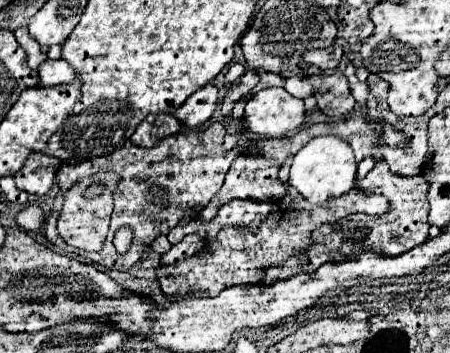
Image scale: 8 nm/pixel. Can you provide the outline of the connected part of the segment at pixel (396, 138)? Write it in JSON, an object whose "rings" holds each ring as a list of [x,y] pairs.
{"rings":[[[383,126],[383,138],[385,138],[385,142],[387,144],[391,144],[391,146],[405,146],[405,136],[401,134],[401,132],[397,132],[397,130],[393,130],[391,126]]]}

